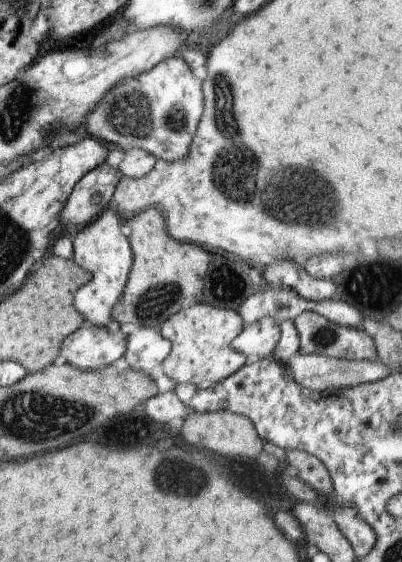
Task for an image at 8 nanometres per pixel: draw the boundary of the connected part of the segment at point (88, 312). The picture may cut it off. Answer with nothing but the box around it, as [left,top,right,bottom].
[71,207,132,328]

